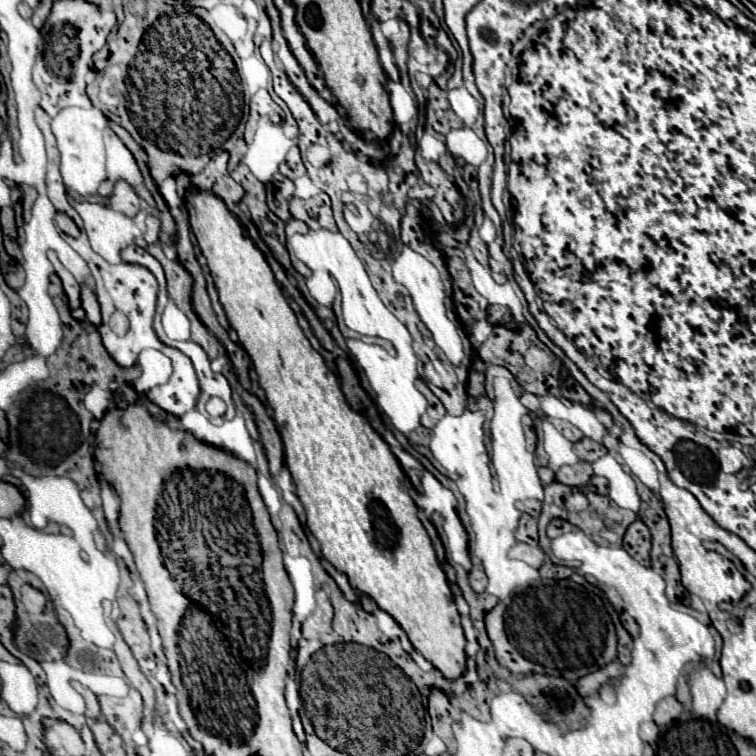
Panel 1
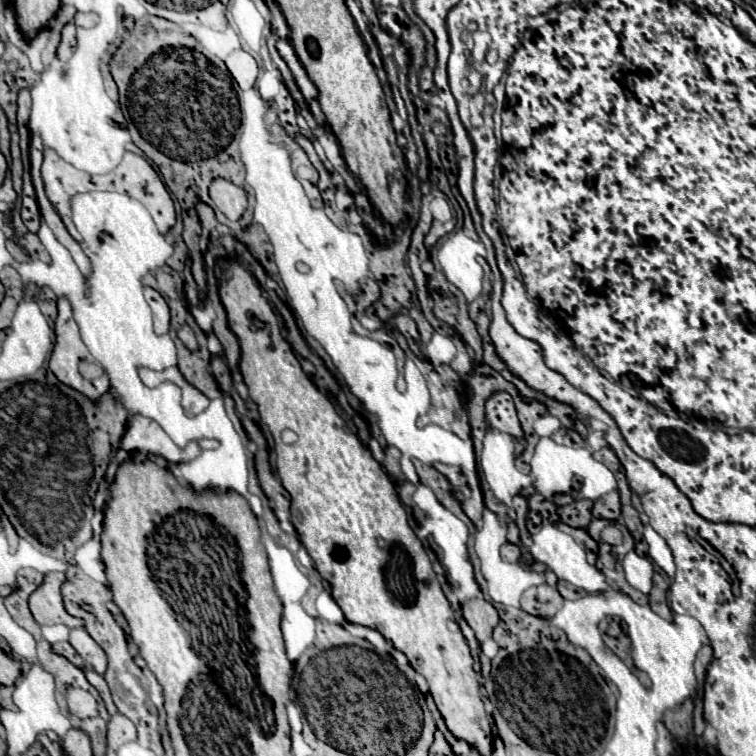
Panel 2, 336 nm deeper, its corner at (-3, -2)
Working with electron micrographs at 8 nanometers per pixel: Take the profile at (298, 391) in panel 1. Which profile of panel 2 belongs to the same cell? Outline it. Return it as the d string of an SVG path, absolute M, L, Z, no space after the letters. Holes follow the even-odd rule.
M237 259L229 261L227 271L221 277L221 303L227 311L229 327L237 335L241 345L241 373L245 385L249 387L249 397L259 405L261 421L269 427L275 453L277 453L277 473L283 487L291 495L291 523L295 525L301 543L311 555L315 569L323 579L331 583L333 599L345 613L349 623L365 625L377 629L387 641L391 641L399 651L403 651L413 665L429 683L429 693L433 695L445 725L449 731L475 745L481 755L491 753L491 723L485 713L477 673L473 671L473 659L469 645L453 617L451 605L441 591L431 561L407 523L407 509L399 499L397 487L379 461L371 455L359 437L345 425L341 415L335 411L333 403L321 395L311 377L301 369L293 347L281 335L277 317L255 283L253 273ZM291 429L297 433L297 443L281 443L281 433Z

